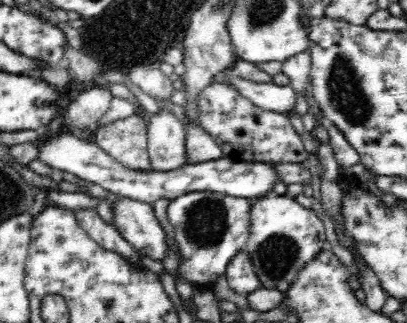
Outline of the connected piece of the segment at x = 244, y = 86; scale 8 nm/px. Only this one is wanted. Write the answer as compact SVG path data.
M227 70L225 73L217 74L213 78L213 82L229 81L229 83L233 83L241 91L241 95L249 97L251 102L263 110L285 115L295 114L297 93L289 85L279 86L272 82L257 84L243 80L241 77L232 76L230 73L230 70Z

